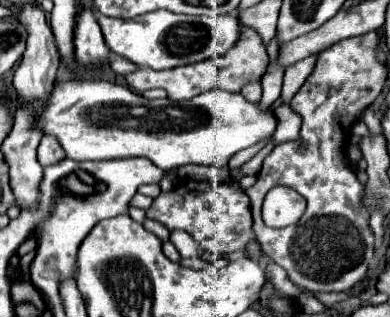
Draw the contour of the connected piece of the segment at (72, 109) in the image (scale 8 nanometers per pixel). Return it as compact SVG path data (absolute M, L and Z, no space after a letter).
M64 81L54 91L38 119L46 135L58 137L70 159L146 157L162 171L188 163L226 167L228 159L258 141L272 137L276 117L260 111L240 93L208 91L188 101L144 99L124 85L110 81Z

